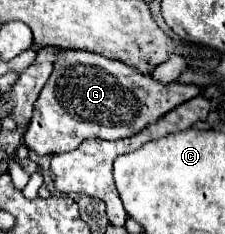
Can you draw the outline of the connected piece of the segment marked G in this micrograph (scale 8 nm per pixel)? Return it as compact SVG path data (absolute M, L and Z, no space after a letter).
M67 49L57 55L53 73L35 101L33 117L25 131L25 143L37 155L57 155L57 153L67 153L67 151L77 149L85 139L91 139L91 137L123 139L123 137L135 135L149 123L163 117L173 107L197 97L199 93L201 93L199 87L193 83L173 81L173 83L163 85L163 83L155 81L151 75L141 75L139 71L127 67L121 61L113 61L113 59L107 59L107 57L89 53L89 51Z

